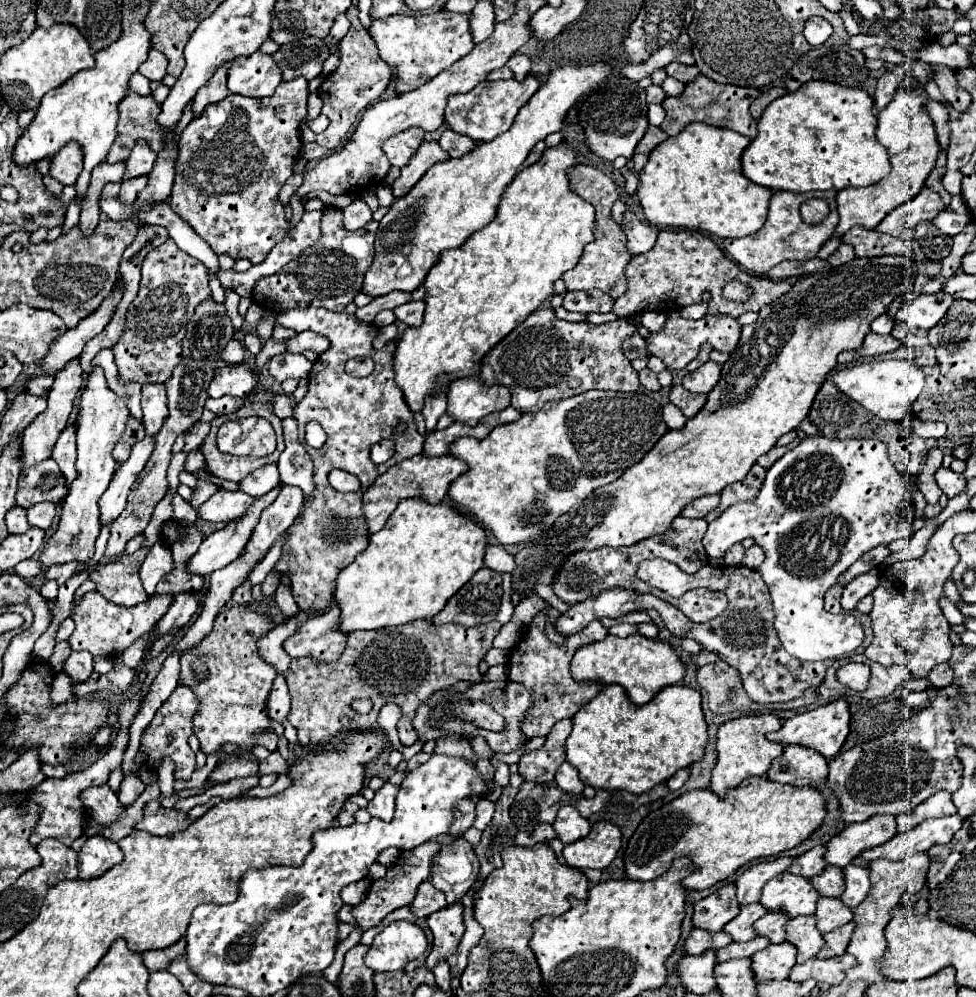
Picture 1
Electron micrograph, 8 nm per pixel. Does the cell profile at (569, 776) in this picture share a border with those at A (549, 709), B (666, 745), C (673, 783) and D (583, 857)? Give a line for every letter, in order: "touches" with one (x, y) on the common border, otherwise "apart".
A: apart
B: touches (577, 770)
C: apart
D: apart

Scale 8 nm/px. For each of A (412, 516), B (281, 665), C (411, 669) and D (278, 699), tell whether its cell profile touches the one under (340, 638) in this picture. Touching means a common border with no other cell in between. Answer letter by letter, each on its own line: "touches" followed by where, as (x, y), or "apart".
A: touches (339, 620)
B: touches (284, 648)
C: touches (320, 658)
D: apart

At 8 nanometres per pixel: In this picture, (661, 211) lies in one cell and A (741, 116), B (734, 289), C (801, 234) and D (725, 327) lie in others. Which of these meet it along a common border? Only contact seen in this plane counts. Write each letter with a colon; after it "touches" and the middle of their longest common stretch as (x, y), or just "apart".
A: touches (711, 125)
B: apart
C: touches (761, 227)
D: apart

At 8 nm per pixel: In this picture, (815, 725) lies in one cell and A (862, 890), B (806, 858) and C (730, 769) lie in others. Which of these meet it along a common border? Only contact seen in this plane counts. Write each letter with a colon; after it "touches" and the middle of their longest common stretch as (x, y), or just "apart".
A: apart
B: apart
C: touches (775, 731)

